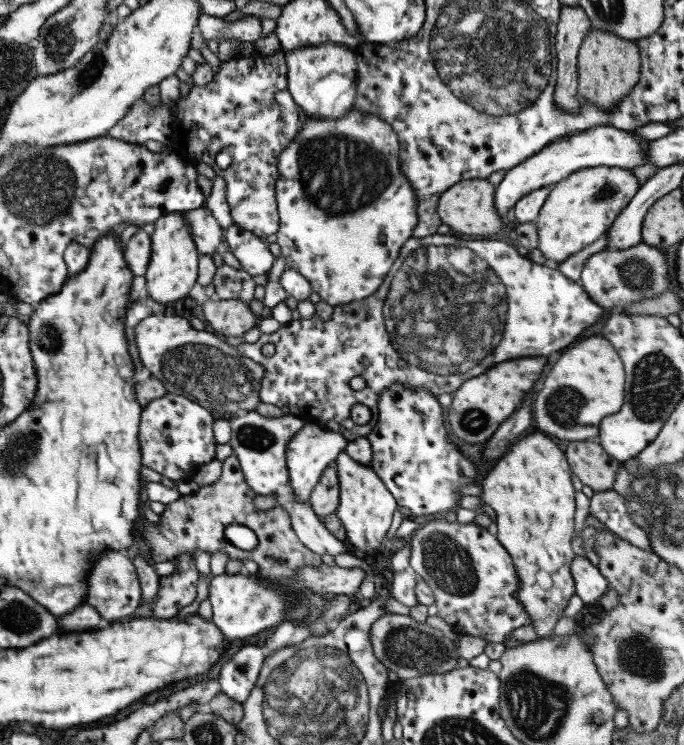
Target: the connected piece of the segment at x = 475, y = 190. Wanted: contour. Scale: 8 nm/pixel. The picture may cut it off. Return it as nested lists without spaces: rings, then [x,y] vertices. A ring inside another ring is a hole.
[[[487,179],[463,180],[451,185],[439,197],[437,214],[443,224],[449,229],[461,234],[475,234],[475,236],[491,236],[501,232],[508,224],[498,215],[494,205],[494,188]]]

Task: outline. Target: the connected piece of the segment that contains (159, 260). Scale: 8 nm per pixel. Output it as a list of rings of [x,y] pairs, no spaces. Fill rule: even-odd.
[[[184,211],[162,214],[153,223],[150,235],[150,257],[144,274],[146,295],[161,304],[173,304],[186,297],[196,282],[198,255],[187,228]]]

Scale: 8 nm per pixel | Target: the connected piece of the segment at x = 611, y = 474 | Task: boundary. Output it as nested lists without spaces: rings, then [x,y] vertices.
[[[596,440],[569,442],[566,444],[566,462],[570,474],[594,492],[605,492],[612,488],[621,462],[603,451]]]

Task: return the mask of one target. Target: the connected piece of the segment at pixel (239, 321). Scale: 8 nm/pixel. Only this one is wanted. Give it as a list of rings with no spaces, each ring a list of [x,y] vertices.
[[[237,299],[211,301],[200,305],[207,328],[217,336],[234,336],[242,340],[243,334],[257,326],[253,309]]]

